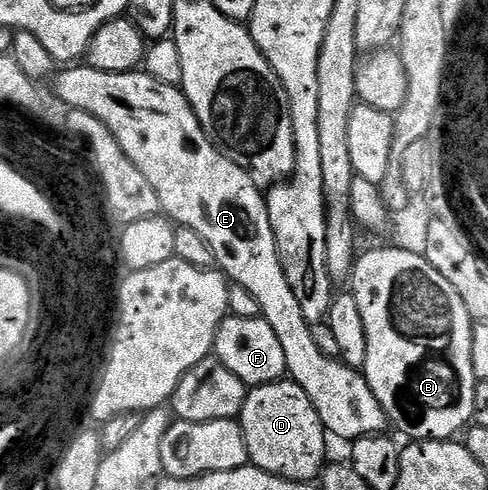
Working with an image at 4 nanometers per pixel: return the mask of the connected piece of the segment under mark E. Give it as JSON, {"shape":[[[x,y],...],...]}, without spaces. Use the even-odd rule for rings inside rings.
{"shape":[[[80,65],[65,66],[61,70],[64,72],[60,71],[55,76],[57,79],[54,90],[57,97],[63,101],[65,108],[85,111],[104,123],[122,147],[122,152],[126,153],[126,157],[137,166],[138,172],[144,174],[153,187],[154,193],[160,198],[163,214],[173,224],[189,227],[200,235],[212,250],[215,266],[223,271],[235,286],[246,289],[252,294],[254,301],[258,301],[259,318],[265,319],[270,329],[274,329],[278,342],[282,344],[282,353],[286,353],[288,375],[292,382],[300,386],[302,393],[310,397],[314,409],[318,409],[318,417],[325,432],[332,437],[337,435],[340,439],[348,439],[347,441],[376,437],[387,432],[384,430],[389,430],[388,418],[378,397],[374,397],[368,378],[339,358],[324,355],[322,349],[314,345],[314,337],[310,337],[310,324],[305,319],[302,305],[298,305],[298,297],[294,297],[294,289],[290,289],[290,281],[286,281],[286,273],[280,264],[274,229],[270,229],[265,192],[247,171],[230,161],[206,137],[194,109],[179,86],[158,81],[140,69],[106,73],[102,69],[87,65],[76,66]]]}

